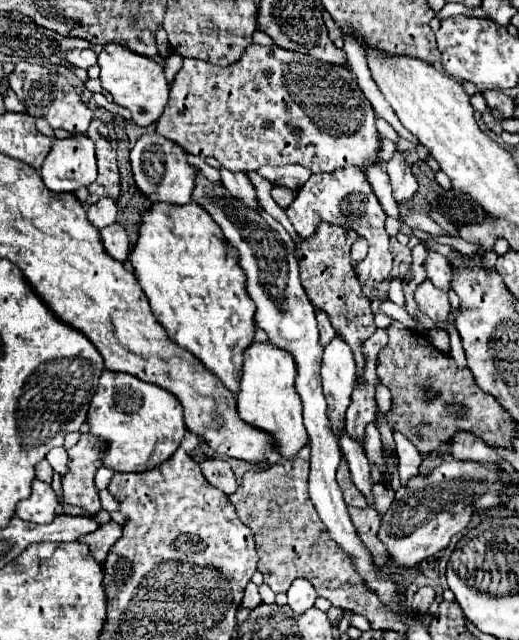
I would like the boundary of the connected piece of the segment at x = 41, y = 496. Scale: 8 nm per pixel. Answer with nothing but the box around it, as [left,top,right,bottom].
[17,480,61,524]

